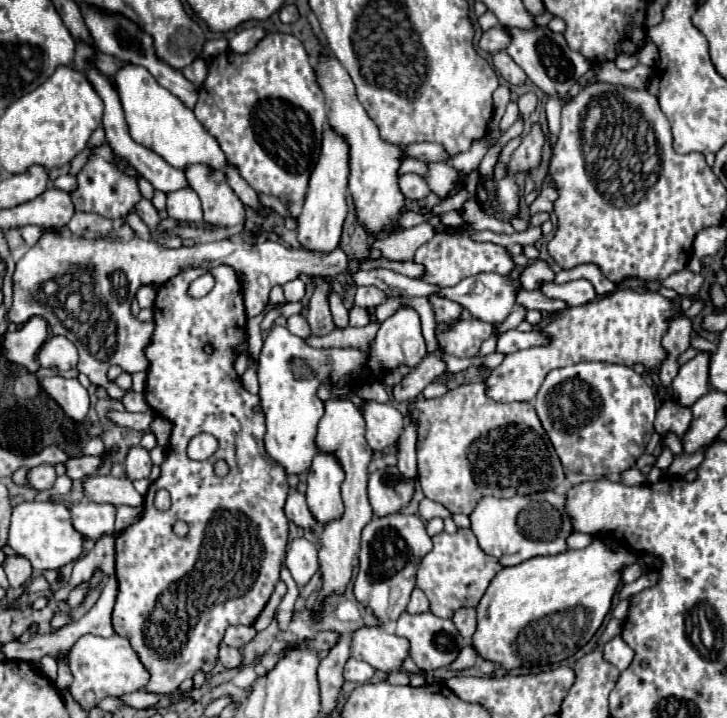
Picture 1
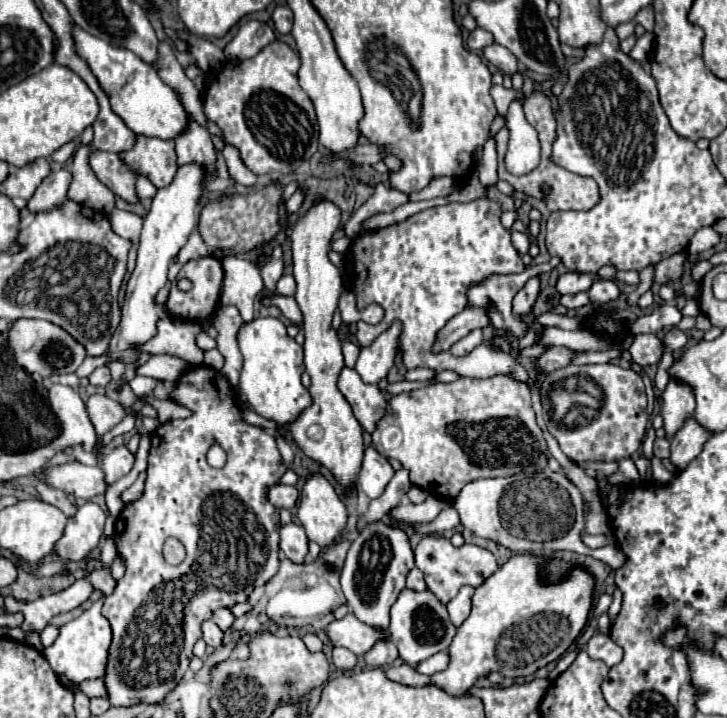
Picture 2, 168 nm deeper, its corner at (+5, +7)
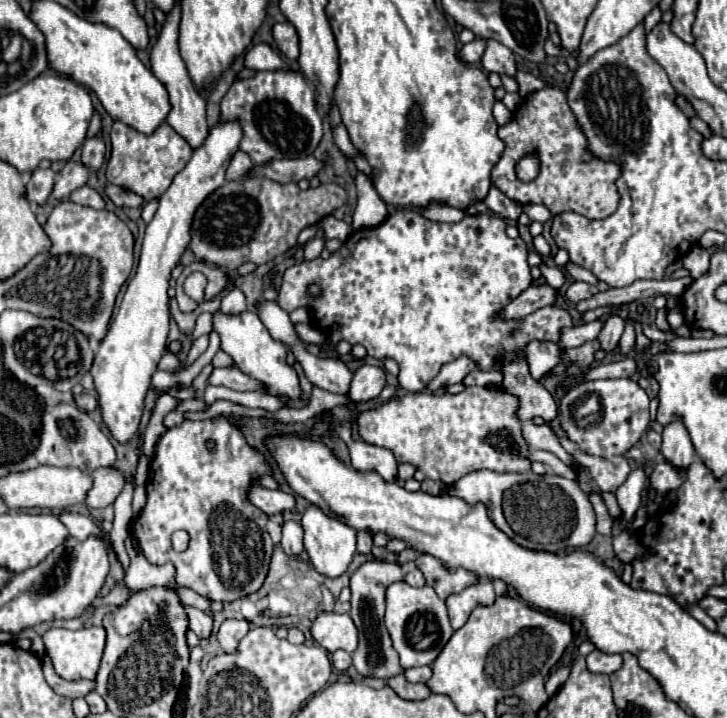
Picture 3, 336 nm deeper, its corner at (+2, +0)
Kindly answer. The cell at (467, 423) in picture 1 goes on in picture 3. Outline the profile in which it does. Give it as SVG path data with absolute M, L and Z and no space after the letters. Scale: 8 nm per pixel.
M467 387L457 395L431 391L395 395L377 409L363 411L357 417L357 425L363 441L391 449L397 463L415 465L417 481L441 479L453 485L477 469L497 473L529 471L529 447L521 435L521 421L515 411L517 397L499 387Z

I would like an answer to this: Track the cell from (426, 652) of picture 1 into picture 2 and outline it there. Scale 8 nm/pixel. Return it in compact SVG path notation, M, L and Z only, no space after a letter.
M406 588L406 590L402 590L402 594L398 596L398 600L392 606L390 634L392 634L392 642L396 644L396 648L400 652L400 658L406 664L416 666L416 664L424 662L426 658L430 658L432 654L448 650L450 642L456 634L456 626L450 622L446 606L440 604L432 592L428 592L428 590L412 592Z

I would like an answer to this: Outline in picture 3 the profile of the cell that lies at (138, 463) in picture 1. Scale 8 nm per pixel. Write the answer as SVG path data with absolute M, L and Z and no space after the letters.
M115 467L97 469L91 473L91 479L93 479L93 489L89 489L89 493L85 497L85 505L89 509L99 509L99 507L111 505L125 485L123 475Z

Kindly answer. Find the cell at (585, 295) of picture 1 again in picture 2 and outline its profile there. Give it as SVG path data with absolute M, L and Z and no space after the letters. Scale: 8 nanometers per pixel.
M564 272L556 282L558 294L578 294L586 292L590 286L592 286L592 274L582 272Z

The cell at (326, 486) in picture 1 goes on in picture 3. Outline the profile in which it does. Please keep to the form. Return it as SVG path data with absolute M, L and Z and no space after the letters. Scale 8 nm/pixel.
M307 507L301 525L305 529L305 551L309 555L309 561L313 565L313 569L317 573L321 573L323 577L331 577L337 579L339 575L343 575L349 567L349 563L353 561L353 555L357 553L357 531L351 529L349 525L345 525L341 519L337 517L327 517L321 509L317 507Z

